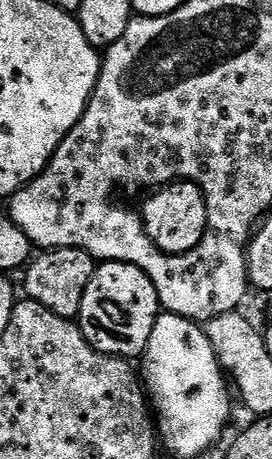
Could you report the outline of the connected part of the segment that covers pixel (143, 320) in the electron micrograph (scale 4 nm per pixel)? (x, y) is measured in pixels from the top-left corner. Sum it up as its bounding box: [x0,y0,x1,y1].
[78,262,161,360]

